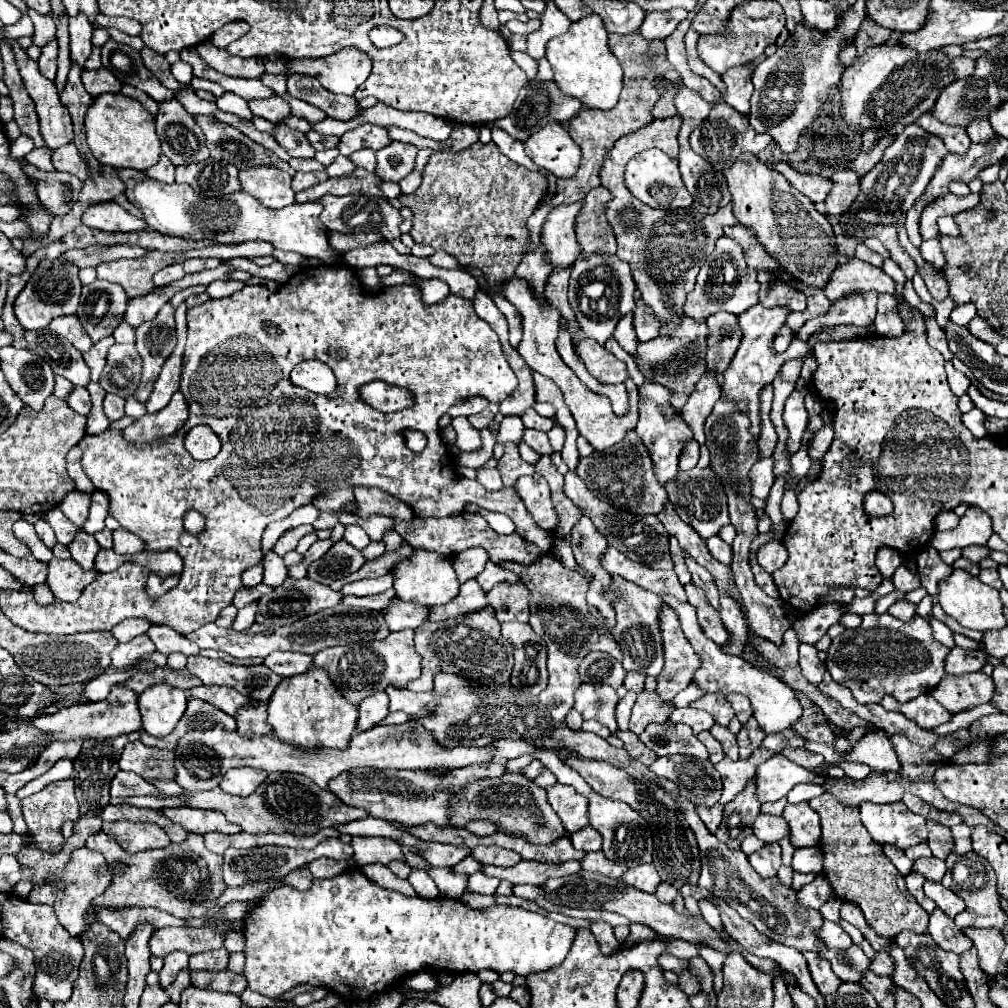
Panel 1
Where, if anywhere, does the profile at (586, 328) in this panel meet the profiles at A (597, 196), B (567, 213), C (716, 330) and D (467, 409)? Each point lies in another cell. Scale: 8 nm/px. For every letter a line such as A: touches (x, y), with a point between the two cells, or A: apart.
A: touches (599, 251)
B: touches (575, 259)
C: apart
D: apart

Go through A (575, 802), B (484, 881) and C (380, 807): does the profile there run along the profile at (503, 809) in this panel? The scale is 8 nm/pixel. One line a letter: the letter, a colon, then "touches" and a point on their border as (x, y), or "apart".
A: touches (555, 811)
B: apart
C: touches (468, 786)

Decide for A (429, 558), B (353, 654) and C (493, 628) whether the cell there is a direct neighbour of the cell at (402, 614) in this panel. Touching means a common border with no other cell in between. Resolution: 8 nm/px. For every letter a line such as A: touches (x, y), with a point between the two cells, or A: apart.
A: touches (411, 602)
B: touches (402, 629)
C: touches (421, 625)

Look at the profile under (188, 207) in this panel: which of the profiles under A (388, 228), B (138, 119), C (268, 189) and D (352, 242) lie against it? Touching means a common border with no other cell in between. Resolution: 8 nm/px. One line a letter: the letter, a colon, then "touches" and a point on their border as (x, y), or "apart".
A: touches (320, 215)
B: touches (131, 168)
C: touches (263, 204)
D: touches (328, 240)

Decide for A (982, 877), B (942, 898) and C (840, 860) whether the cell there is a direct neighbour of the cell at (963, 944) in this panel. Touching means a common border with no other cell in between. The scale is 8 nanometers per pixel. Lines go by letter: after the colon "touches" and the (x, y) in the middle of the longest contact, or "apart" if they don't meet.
A: touches (957, 925)
B: touches (945, 912)
C: touches (927, 924)

